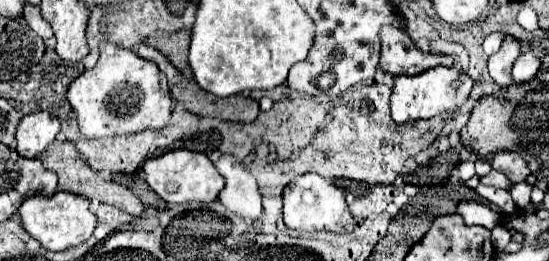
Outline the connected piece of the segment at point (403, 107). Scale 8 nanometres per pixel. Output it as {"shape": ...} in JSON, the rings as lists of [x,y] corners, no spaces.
{"shape":[[[433,67],[413,77],[399,75],[395,77],[395,87],[391,93],[391,115],[395,123],[435,117],[449,109],[461,107],[467,101],[471,87],[473,87],[473,79],[463,71],[457,71],[455,67]]]}

